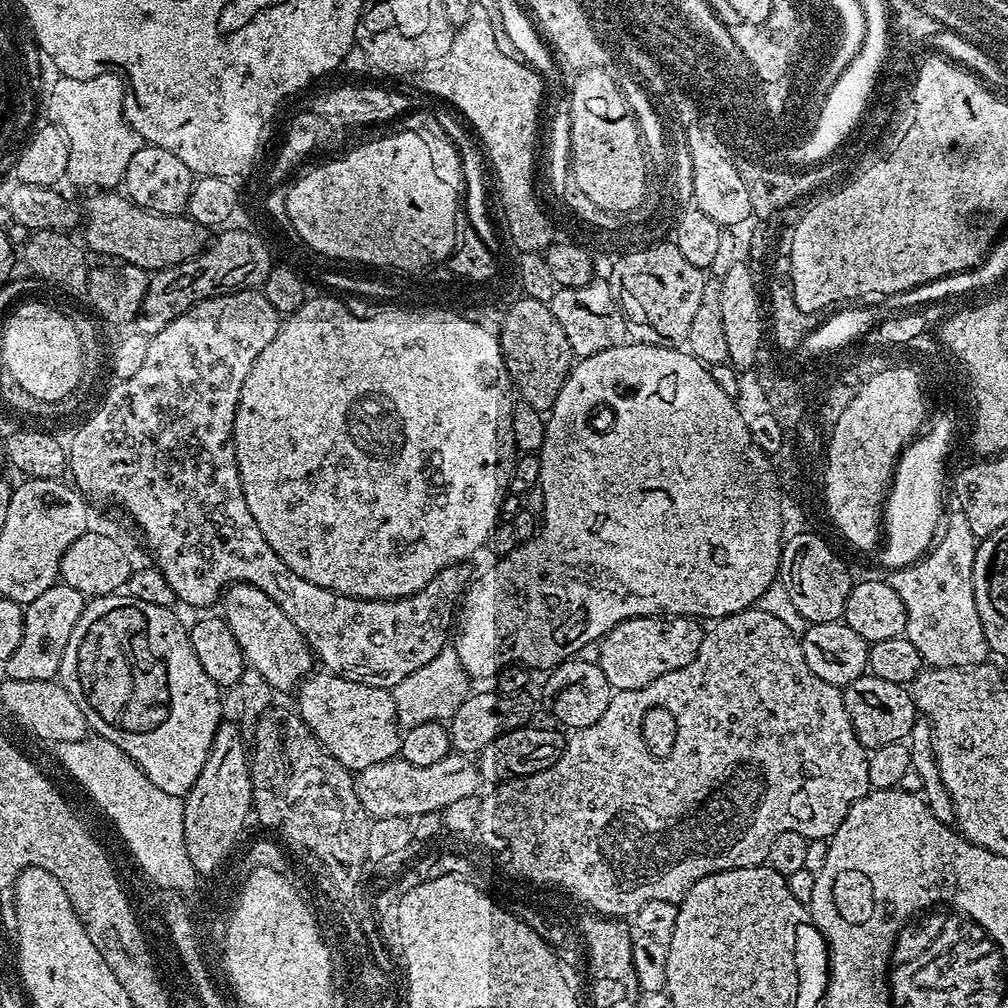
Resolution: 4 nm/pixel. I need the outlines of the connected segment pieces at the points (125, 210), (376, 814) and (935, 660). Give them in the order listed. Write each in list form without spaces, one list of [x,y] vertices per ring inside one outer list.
[[[104,191],[108,192],[96,192],[84,204],[83,243],[89,253],[101,252],[104,256],[117,256],[117,261],[145,270],[159,270],[175,268],[183,260],[191,260],[202,246],[209,243],[209,229],[187,215],[163,216],[161,212],[134,203],[119,191]]]
[[[449,754],[440,761],[429,766],[416,766],[395,756],[386,762],[375,763],[364,771],[355,775],[354,786],[360,804],[367,810],[369,817],[380,819],[382,817],[415,818],[430,812],[440,812],[462,798],[475,797],[480,786],[480,772],[475,764],[464,754]]]
[[[953,512],[952,517],[947,517],[944,537],[942,532],[921,559],[907,568],[895,569],[890,576],[890,582],[898,590],[898,598],[902,598],[906,606],[908,640],[918,646],[925,665],[933,668],[972,668],[985,663],[990,656],[974,594],[978,537],[970,530],[964,513]]]

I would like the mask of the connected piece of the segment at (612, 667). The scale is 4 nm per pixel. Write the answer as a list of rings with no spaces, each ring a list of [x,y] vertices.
[[[635,616],[614,626],[599,641],[601,656],[599,666],[606,674],[606,682],[618,692],[638,690],[650,686],[662,674],[686,666],[702,646],[705,625],[694,616]]]

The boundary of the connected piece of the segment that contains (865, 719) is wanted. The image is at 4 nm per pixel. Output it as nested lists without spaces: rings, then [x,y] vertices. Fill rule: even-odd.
[[[865,674],[854,678],[854,682],[843,685],[842,691],[846,714],[850,714],[854,734],[864,748],[871,750],[909,739],[907,736],[911,734],[916,720],[918,721],[918,713],[916,704],[912,701],[912,693],[905,685],[886,682],[886,678]]]

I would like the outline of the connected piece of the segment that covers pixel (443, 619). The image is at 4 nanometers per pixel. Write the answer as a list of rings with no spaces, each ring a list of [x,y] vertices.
[[[464,564],[444,568],[425,588],[412,596],[403,596],[400,600],[358,600],[355,596],[339,596],[329,588],[314,586],[314,582],[306,582],[306,578],[294,574],[294,578],[298,579],[282,578],[282,594],[276,594],[272,601],[303,634],[308,647],[318,657],[319,663],[321,660],[325,664],[321,665],[331,675],[346,674],[350,682],[391,690],[398,682],[402,682],[402,678],[414,674],[414,670],[422,670],[422,666],[426,666],[426,662],[430,662],[430,658],[437,656],[449,643],[454,613],[469,583],[466,569]]]

